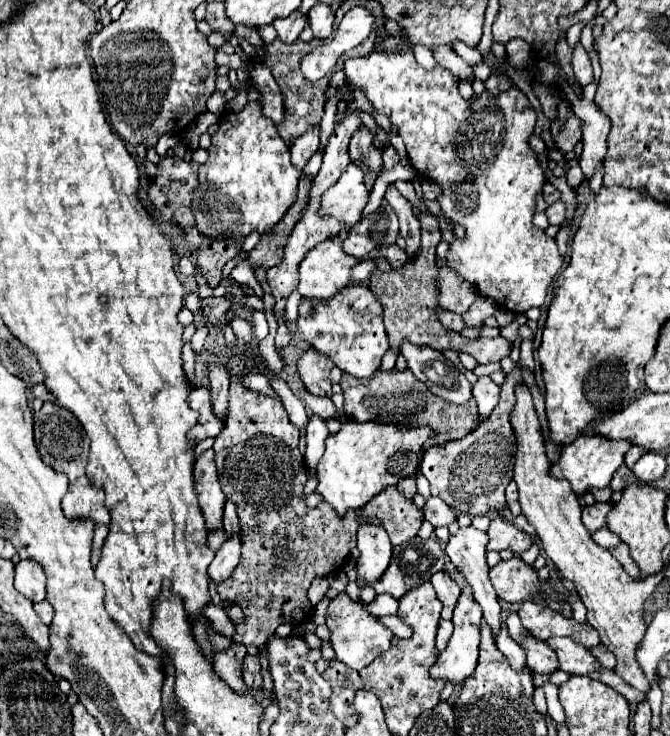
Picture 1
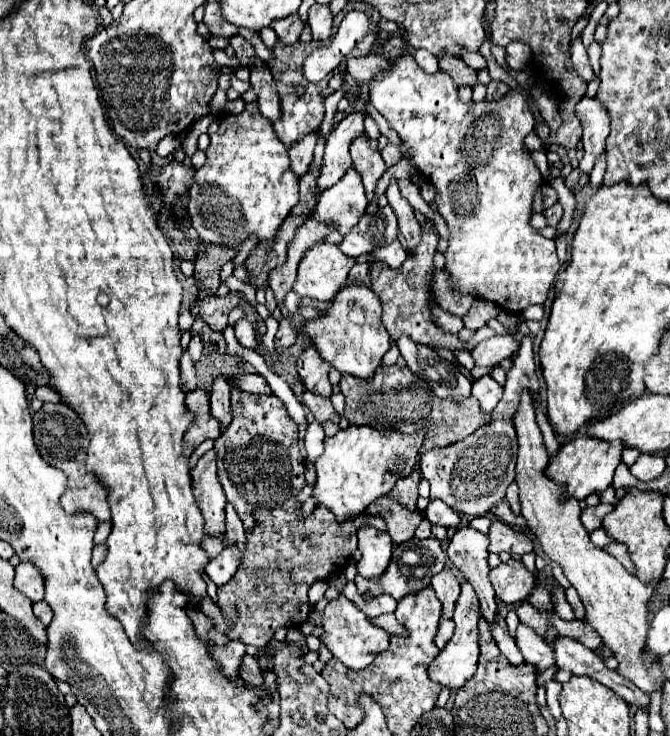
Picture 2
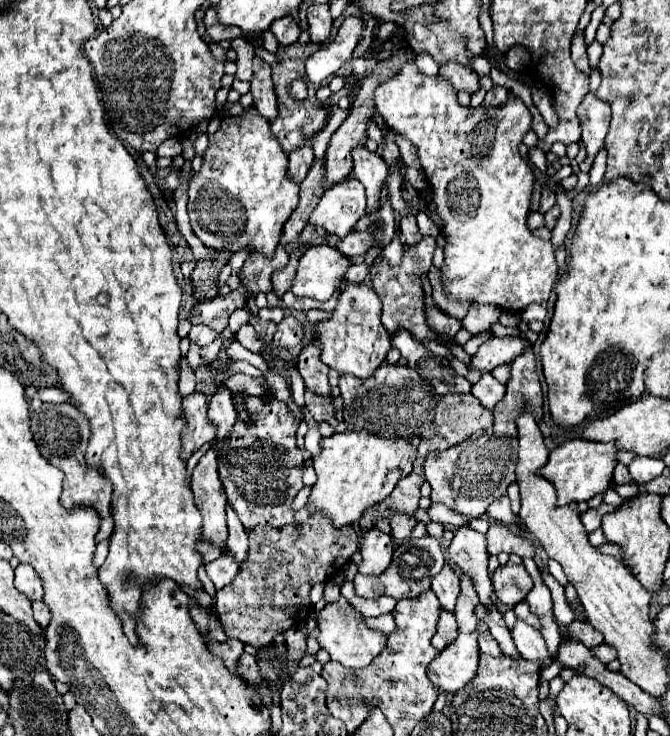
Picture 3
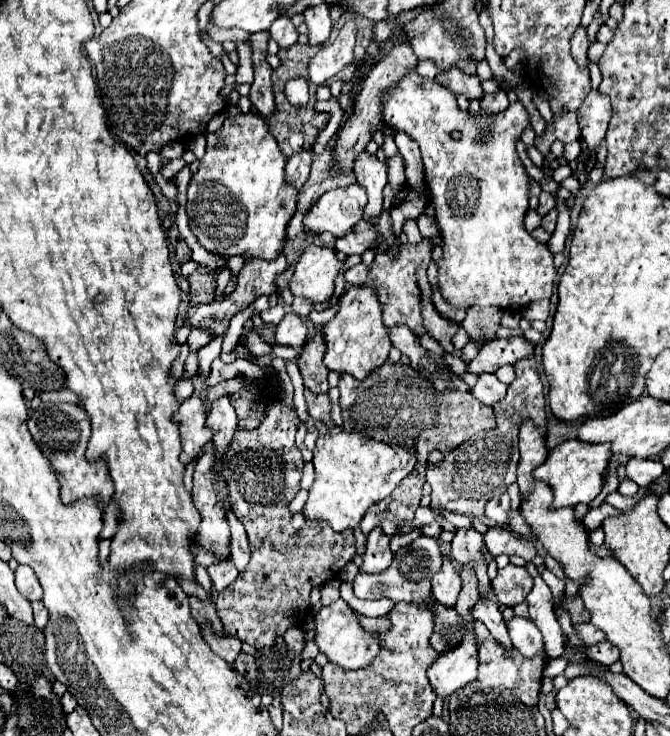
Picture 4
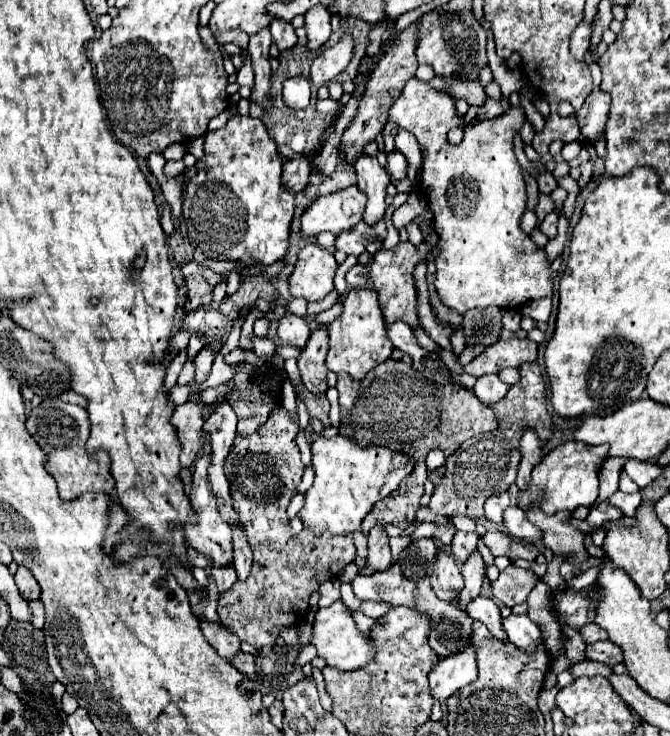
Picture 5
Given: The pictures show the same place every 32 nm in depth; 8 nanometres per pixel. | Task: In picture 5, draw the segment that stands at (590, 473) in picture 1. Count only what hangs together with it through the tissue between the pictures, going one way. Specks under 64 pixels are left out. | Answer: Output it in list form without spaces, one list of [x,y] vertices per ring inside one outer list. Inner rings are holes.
[[[564,442],[556,446],[552,452],[544,456],[544,460],[532,470],[532,488],[528,492],[520,492],[518,506],[526,508],[530,502],[536,500],[536,494],[540,490],[546,490],[548,502],[542,504],[542,508],[548,514],[560,512],[560,510],[576,510],[578,506],[592,506],[592,502],[598,496],[598,476],[608,458],[608,444],[604,446],[588,446],[582,442]]]

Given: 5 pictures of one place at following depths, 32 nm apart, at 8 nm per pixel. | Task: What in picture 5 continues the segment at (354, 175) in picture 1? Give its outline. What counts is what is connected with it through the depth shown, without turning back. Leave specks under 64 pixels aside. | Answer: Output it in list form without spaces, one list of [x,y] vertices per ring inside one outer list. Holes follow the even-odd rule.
[[[348,186],[344,190],[320,196],[314,204],[310,204],[308,212],[304,212],[300,230],[306,238],[318,236],[324,230],[338,236],[362,220],[364,204],[366,196],[358,186]]]

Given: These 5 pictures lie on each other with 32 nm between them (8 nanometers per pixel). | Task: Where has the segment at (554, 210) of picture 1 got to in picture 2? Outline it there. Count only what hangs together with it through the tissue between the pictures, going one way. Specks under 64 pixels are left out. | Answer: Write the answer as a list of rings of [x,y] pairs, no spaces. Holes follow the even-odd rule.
[[[554,204],[550,208],[544,210],[544,216],[548,218],[548,226],[558,226],[558,222],[562,220],[562,204]]]

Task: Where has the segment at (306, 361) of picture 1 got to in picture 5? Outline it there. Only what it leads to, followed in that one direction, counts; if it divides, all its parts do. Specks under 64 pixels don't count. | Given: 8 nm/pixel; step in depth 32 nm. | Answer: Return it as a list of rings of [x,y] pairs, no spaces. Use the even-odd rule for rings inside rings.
[[[320,326],[308,338],[308,344],[304,346],[298,360],[304,388],[310,390],[312,394],[322,394],[328,390],[328,384],[326,384],[328,368],[324,366],[326,352],[328,352],[328,334],[326,334],[326,328]]]

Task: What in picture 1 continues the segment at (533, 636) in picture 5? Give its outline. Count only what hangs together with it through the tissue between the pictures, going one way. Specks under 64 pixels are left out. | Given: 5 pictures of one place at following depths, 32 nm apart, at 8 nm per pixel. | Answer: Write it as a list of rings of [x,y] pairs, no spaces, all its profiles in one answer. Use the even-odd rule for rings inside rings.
[[[528,638],[526,642],[522,642],[526,656],[528,656],[528,668],[534,674],[554,674],[558,670],[558,656],[556,652],[552,652],[546,642],[538,640],[538,638]]]

